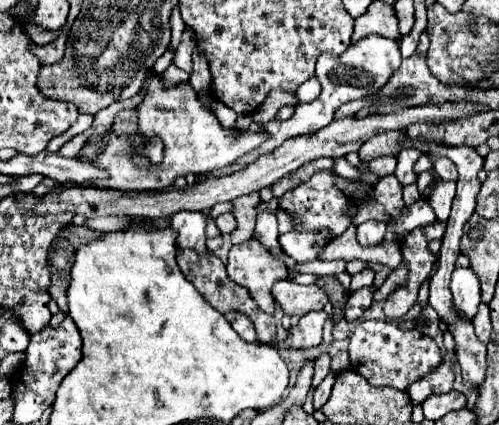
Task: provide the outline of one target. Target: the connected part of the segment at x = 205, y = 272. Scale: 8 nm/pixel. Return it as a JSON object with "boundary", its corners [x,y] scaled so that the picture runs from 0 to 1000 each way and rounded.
{"boundary":[[[369,586],[369,591],[357,591],[357,624],[369,642],[369,652],[393,675],[393,685],[429,722],[437,727],[441,736],[457,736],[457,732],[485,732],[493,736],[509,769],[513,769],[513,798],[521,807],[545,807],[549,793],[553,793],[553,760],[549,760],[549,746],[529,736],[501,699],[497,699],[497,685],[493,680],[481,680],[477,671],[465,671],[465,661],[457,661],[457,647],[449,642],[449,619],[425,600],[425,595],[413,595],[413,600],[397,600],[381,586]]]}

